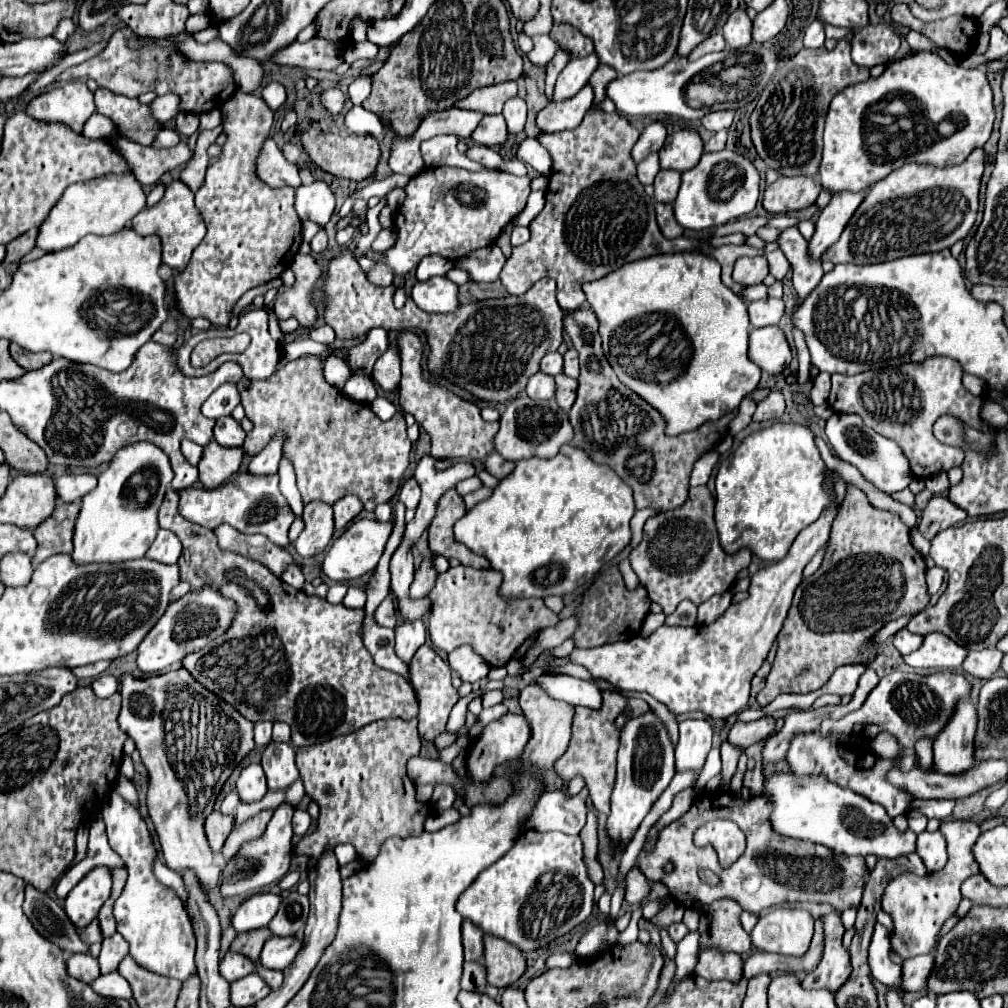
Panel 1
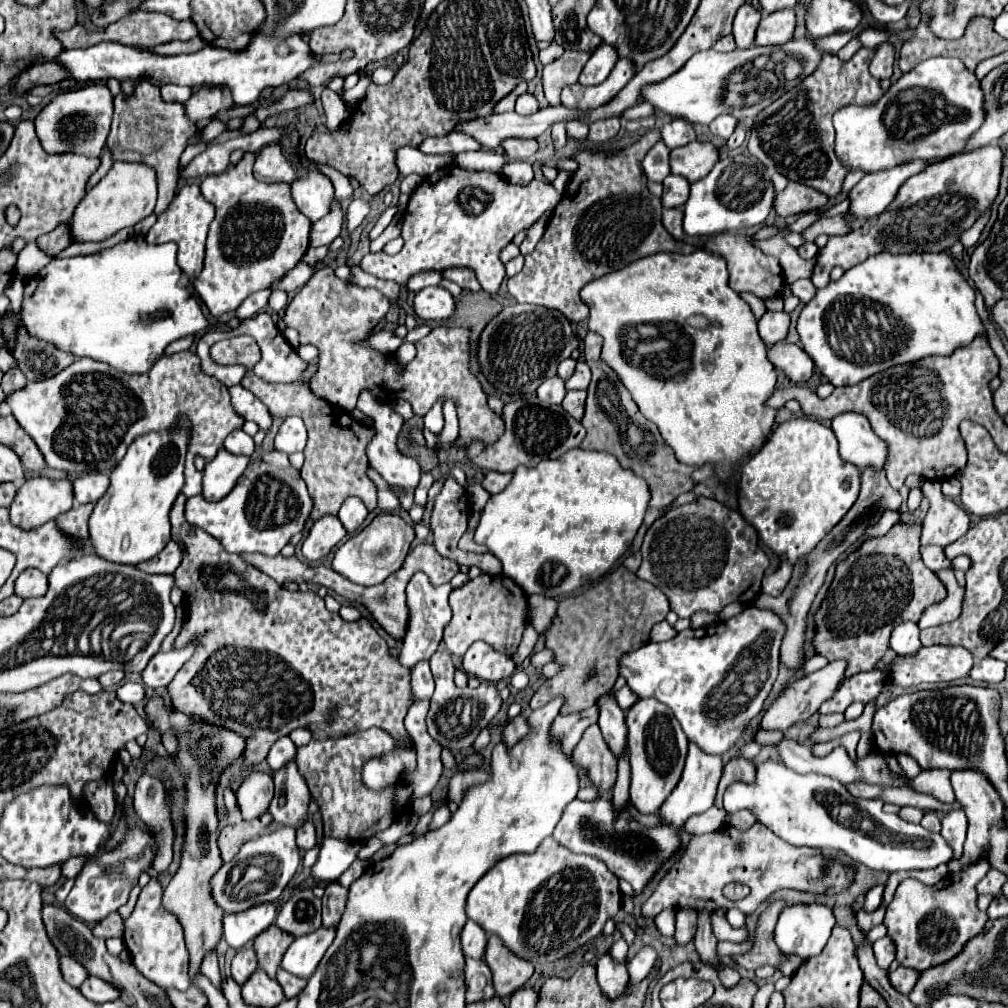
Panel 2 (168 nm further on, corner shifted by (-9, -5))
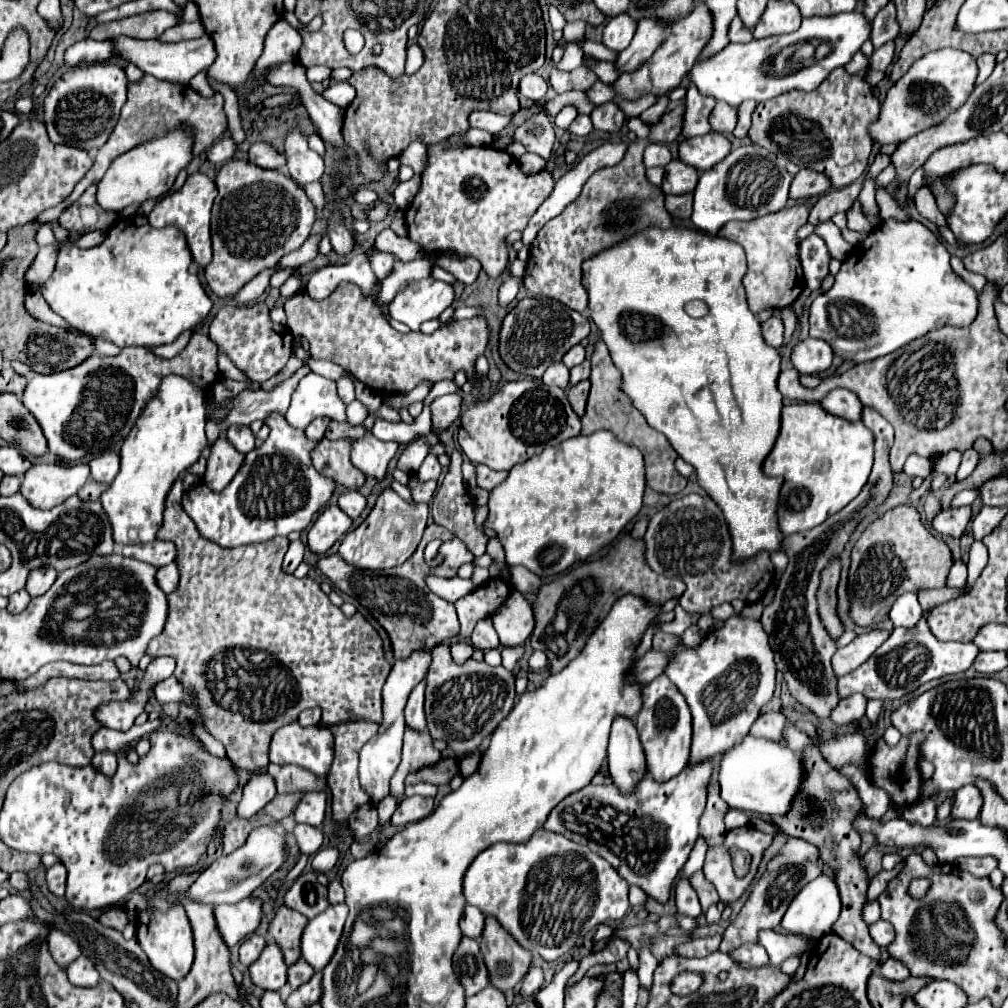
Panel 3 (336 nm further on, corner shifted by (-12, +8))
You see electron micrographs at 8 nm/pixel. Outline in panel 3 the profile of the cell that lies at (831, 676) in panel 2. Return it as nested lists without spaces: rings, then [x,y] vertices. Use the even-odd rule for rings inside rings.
[[[871,630],[867,634],[857,636],[851,644],[845,648],[839,648],[837,654],[833,654],[833,672],[837,678],[853,672],[857,666],[861,666],[889,636],[885,630]]]

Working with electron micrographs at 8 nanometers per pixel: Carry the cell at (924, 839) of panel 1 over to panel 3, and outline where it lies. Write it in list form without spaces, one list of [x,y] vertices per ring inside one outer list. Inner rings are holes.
[[[963,786],[955,792],[955,804],[951,810],[951,816],[955,820],[973,820],[979,816],[983,798],[981,792],[975,786]]]

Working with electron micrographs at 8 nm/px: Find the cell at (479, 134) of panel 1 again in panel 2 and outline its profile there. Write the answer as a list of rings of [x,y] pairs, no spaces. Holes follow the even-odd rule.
[[[506,139],[506,143],[502,143],[502,149],[506,151],[506,155],[510,159],[526,161],[538,151],[538,141],[536,139],[524,139],[524,141],[522,139]]]

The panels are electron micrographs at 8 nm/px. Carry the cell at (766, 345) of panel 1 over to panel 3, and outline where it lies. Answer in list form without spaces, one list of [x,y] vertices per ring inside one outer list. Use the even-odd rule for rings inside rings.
[[[815,338],[799,340],[791,352],[791,362],[801,374],[823,372],[831,366],[831,360],[833,360],[831,346],[827,346],[827,342],[823,342],[823,340],[815,340]]]

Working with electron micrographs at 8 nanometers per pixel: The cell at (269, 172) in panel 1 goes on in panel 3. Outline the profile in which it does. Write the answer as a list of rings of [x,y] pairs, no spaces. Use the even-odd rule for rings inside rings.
[[[267,142],[251,144],[249,158],[251,158],[251,162],[255,162],[261,168],[283,168],[287,164],[285,156],[275,146],[271,146]]]

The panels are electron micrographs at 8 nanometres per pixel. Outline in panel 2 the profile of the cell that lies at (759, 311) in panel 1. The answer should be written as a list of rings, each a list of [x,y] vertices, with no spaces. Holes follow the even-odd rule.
[[[766,311],[764,317],[758,321],[758,333],[768,347],[784,341],[788,335],[788,327],[790,327],[790,315],[784,311],[780,313]]]

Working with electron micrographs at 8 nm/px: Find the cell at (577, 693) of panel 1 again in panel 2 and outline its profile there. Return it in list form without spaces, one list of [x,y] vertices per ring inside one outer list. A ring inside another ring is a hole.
[[[619,676],[612,691],[598,701],[600,705],[598,725],[616,759],[620,759],[626,753],[626,745],[628,745],[628,727],[624,723],[624,711],[616,705],[614,697],[614,692],[624,685],[626,685],[625,679]]]

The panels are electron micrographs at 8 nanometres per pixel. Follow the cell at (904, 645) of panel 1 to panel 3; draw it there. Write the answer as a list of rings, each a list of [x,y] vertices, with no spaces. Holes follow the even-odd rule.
[[[903,594],[895,600],[891,612],[889,612],[889,618],[893,620],[895,626],[903,626],[903,628],[911,628],[915,626],[923,616],[923,610],[917,602],[917,596],[915,594]]]

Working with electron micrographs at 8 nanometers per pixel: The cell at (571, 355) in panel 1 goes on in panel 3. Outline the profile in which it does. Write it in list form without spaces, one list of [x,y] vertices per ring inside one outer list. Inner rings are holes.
[[[585,360],[585,362],[581,362],[579,366],[571,368],[571,384],[577,384],[577,382],[589,378],[589,372],[591,372],[591,364],[589,364],[589,360]]]

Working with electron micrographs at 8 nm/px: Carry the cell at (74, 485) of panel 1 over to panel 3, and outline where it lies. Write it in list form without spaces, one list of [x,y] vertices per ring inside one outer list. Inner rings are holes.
[[[115,452],[101,454],[89,462],[89,468],[91,468],[91,478],[95,482],[111,484],[119,472],[119,454]]]

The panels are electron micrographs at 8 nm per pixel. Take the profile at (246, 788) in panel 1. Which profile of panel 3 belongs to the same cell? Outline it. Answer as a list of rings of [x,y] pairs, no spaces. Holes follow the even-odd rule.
[[[257,772],[251,774],[249,782],[243,786],[243,798],[237,806],[237,814],[241,818],[251,818],[255,816],[267,802],[273,800],[275,796],[275,780],[267,772]]]

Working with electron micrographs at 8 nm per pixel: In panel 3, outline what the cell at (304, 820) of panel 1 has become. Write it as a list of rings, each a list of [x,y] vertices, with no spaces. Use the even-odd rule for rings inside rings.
[[[297,824],[295,830],[293,830],[293,834],[295,834],[297,844],[299,844],[299,848],[301,848],[303,854],[313,856],[321,848],[321,844],[323,844],[323,832],[317,830],[317,828],[313,828],[313,826]]]

